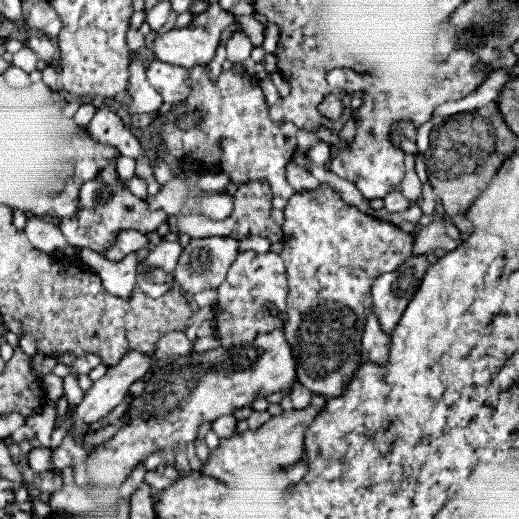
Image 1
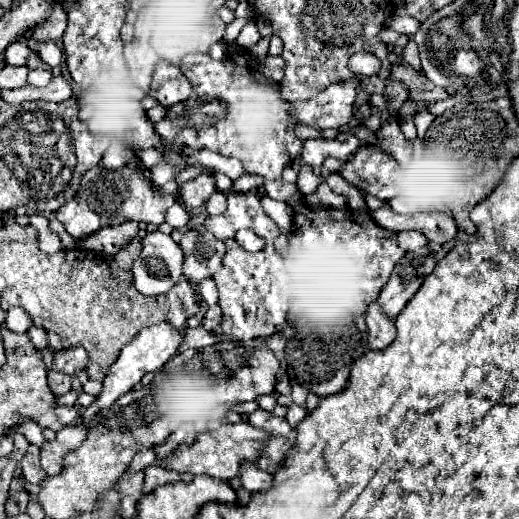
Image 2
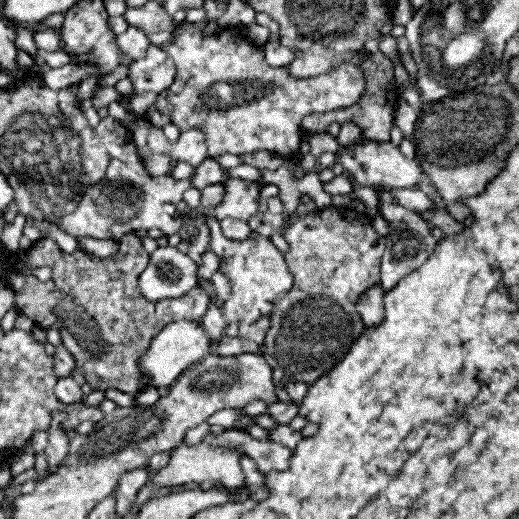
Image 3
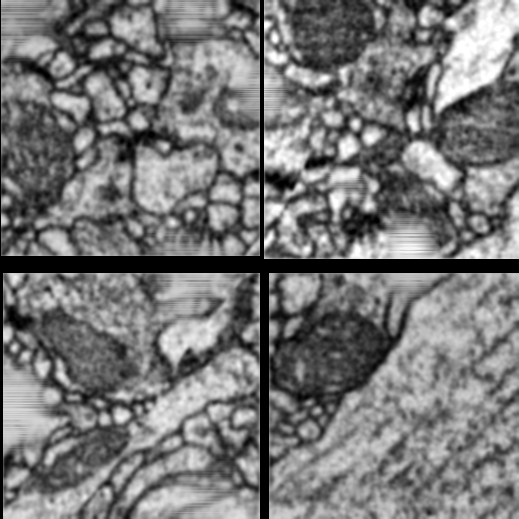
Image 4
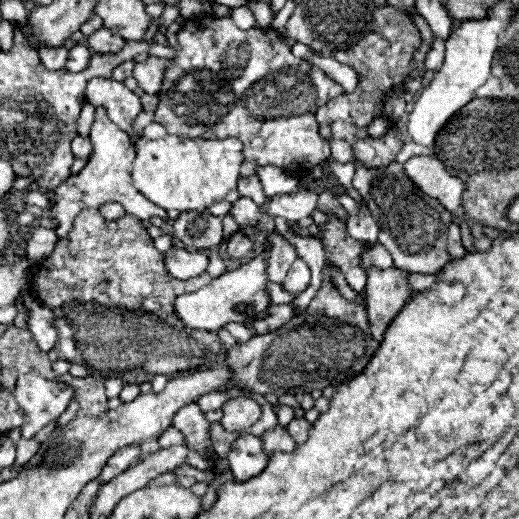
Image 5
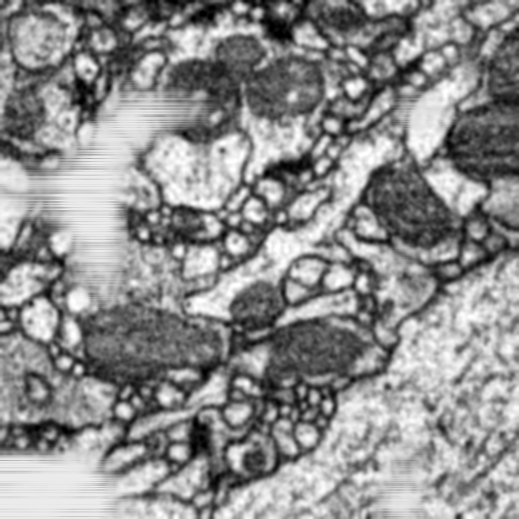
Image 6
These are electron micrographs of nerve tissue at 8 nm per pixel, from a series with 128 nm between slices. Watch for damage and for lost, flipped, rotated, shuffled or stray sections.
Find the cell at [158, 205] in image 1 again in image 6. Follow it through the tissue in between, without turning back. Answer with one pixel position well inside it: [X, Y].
[272, 192]

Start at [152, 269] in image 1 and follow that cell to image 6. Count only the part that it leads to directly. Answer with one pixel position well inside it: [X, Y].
[201, 259]

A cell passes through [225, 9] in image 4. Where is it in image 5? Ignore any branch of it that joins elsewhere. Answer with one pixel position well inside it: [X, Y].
[244, 18]

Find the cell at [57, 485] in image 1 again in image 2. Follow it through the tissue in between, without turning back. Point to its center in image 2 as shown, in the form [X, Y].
[32, 468]

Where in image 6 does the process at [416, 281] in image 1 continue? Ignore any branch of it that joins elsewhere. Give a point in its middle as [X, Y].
[419, 227]

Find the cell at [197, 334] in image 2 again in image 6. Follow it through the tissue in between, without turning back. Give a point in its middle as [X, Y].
[348, 303]

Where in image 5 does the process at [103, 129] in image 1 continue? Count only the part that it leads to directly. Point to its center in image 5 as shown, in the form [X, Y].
[123, 105]

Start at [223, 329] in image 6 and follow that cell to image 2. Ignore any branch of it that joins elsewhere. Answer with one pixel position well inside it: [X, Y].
[93, 305]

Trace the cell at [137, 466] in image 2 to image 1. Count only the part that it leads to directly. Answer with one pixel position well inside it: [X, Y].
[136, 479]

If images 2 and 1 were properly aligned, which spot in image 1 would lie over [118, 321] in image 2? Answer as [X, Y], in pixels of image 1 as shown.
[118, 321]

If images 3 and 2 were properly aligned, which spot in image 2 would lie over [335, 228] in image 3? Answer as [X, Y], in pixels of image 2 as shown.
[344, 239]

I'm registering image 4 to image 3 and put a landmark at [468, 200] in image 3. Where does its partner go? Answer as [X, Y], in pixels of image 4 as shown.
[489, 200]

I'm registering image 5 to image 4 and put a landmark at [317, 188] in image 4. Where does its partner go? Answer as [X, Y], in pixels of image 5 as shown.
[305, 199]

